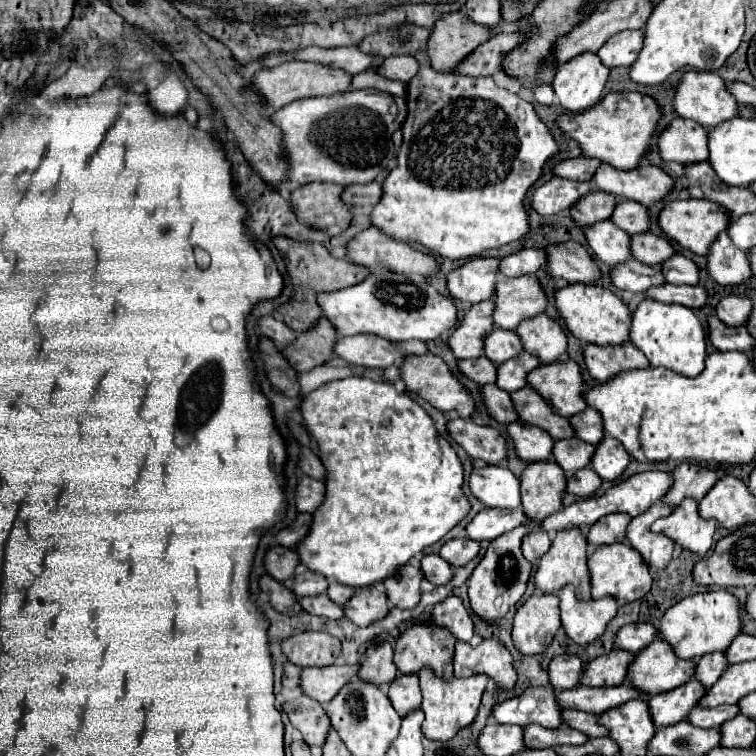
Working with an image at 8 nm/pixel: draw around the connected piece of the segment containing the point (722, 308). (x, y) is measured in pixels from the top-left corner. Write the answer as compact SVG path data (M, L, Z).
M726 296L716 306L716 316L726 326L742 326L746 324L752 310L752 302L742 296Z

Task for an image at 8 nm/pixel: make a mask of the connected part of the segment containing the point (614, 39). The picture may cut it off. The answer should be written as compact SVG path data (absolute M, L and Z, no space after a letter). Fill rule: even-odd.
M622 30L606 40L606 44L598 50L600 60L614 66L630 66L638 58L644 46L644 30Z

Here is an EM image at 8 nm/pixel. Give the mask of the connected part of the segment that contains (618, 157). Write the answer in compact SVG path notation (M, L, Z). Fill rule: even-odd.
M614 92L586 112L576 114L570 122L564 122L564 118L558 116L556 126L568 138L578 142L586 158L598 158L618 170L632 170L644 156L658 120L660 110L650 96L640 92Z

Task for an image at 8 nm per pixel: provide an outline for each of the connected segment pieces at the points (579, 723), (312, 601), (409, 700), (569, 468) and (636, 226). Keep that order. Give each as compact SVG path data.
M564 710L560 714L562 722L582 734L586 734L588 738L600 738L602 736L602 728L598 728L598 716L596 714L588 714L588 712L580 712L580 710Z
M318 594L312 598L298 598L298 604L302 606L304 612L314 614L314 616L326 616L326 618L342 618L342 606L334 604L326 594Z
M400 674L390 682L388 698L400 716L406 716L420 706L418 674Z
M578 438L558 440L554 444L554 462L566 472L566 476L570 476L570 472L586 468L590 460L590 452L594 452L594 446Z
M620 200L614 206L614 212L610 216L610 222L614 222L618 228L624 232L640 234L646 232L650 222L648 222L648 210L642 204L636 204L634 200Z

